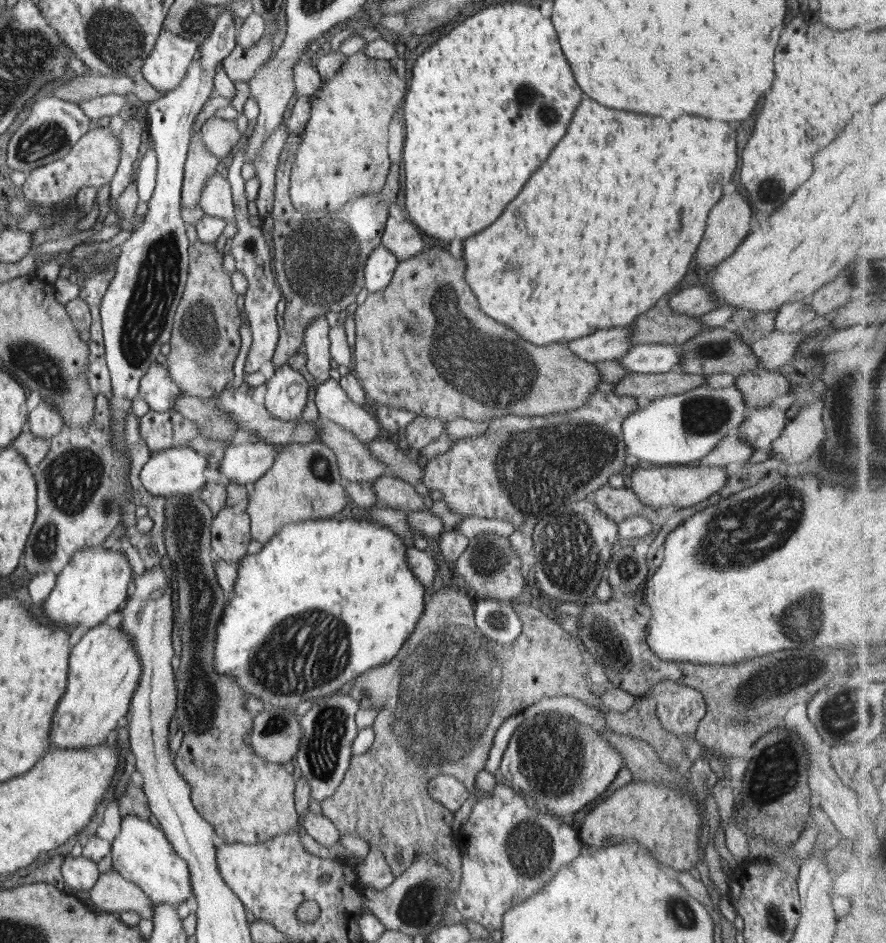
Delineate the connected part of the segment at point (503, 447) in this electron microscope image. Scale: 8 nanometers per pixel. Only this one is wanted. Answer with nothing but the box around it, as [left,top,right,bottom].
[423,391,639,534]

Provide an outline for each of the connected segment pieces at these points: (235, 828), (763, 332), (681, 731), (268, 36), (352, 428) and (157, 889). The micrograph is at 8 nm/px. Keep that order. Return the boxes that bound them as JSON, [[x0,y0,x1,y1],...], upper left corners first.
[[163,494,298,844],[730,309,776,346],[641,680,706,761],[222,28,276,82],[316,379,380,444],[111,815,192,906]]

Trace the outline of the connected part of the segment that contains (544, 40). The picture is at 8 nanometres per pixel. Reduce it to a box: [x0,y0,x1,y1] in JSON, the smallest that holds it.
[402,4,582,241]

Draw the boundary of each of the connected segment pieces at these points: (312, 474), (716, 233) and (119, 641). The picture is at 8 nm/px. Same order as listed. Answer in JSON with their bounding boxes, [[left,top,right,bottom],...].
[[246,442,348,544],[697,191,753,272],[49,619,141,748]]

